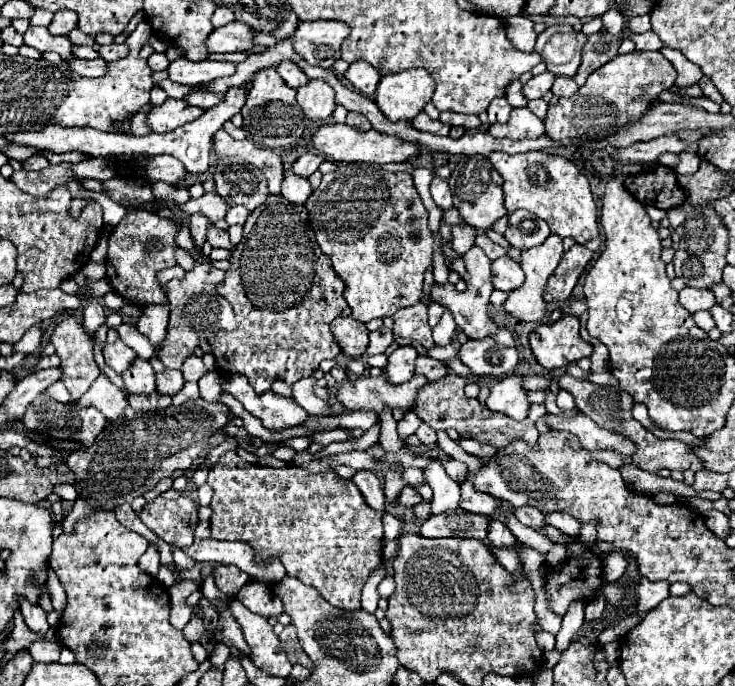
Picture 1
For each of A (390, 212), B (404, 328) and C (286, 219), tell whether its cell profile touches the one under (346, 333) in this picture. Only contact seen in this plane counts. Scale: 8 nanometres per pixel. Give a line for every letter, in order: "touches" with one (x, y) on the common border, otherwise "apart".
A: touches (358, 320)
B: apart
C: touches (333, 334)

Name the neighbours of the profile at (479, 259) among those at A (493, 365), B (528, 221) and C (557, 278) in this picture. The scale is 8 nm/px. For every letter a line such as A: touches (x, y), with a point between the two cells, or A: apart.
A: touches (481, 337)
B: apart
C: apart

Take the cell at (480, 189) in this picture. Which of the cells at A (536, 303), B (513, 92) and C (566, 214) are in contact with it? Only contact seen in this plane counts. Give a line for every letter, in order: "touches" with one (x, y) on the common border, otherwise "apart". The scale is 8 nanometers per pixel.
A: apart
B: apart
C: touches (501, 184)

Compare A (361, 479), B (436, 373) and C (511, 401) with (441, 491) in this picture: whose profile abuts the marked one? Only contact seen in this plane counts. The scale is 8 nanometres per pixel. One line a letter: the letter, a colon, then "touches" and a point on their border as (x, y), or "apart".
A: apart
B: apart
C: apart

